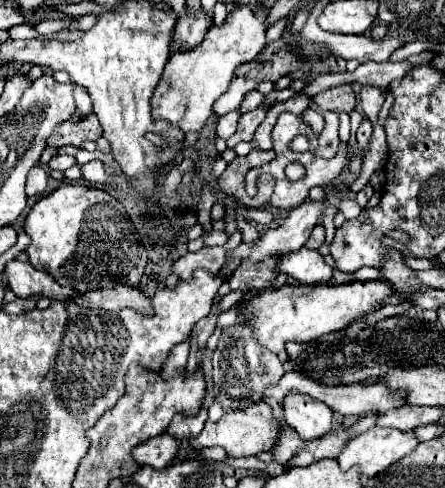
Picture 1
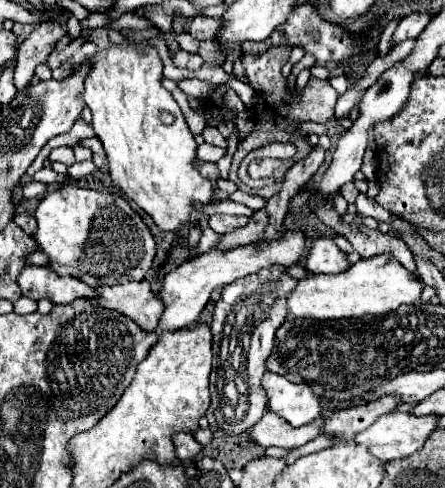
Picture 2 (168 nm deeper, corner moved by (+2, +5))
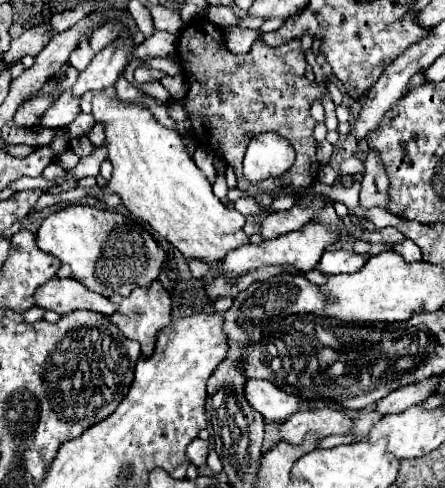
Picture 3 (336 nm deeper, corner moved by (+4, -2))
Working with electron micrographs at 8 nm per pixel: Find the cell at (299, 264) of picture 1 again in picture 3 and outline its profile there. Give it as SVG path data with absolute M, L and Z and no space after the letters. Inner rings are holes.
M326 250L318 270L324 274L354 274L368 262L368 258L370 254L356 254L354 250Z

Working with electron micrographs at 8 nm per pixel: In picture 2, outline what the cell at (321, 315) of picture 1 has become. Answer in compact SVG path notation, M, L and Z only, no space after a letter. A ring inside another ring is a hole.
M390 255L374 257L370 261L360 259L346 271L336 275L306 275L298 279L298 285L286 297L288 319L360 319L364 315L384 315L396 311L404 303L414 303L420 299L422 281L416 281L396 259Z

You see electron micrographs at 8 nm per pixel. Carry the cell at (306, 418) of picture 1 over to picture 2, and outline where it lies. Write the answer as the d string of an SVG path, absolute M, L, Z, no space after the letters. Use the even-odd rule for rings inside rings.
M266 373L262 379L262 385L268 393L268 407L272 411L276 411L282 419L286 419L292 427L302 427L302 425L308 425L308 423L316 421L318 417L322 417L320 397L316 393L312 393L310 385L296 385L278 373Z

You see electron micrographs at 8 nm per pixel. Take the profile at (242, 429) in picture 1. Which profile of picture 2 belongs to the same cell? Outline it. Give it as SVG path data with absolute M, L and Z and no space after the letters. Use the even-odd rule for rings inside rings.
M266 409L262 419L258 423L254 423L246 433L260 447L292 449L292 447L300 447L300 445L312 441L320 433L318 429L322 429L322 417L320 417L320 421L312 421L306 427L294 429L294 427L286 425L286 421L282 421L278 417L278 413Z

